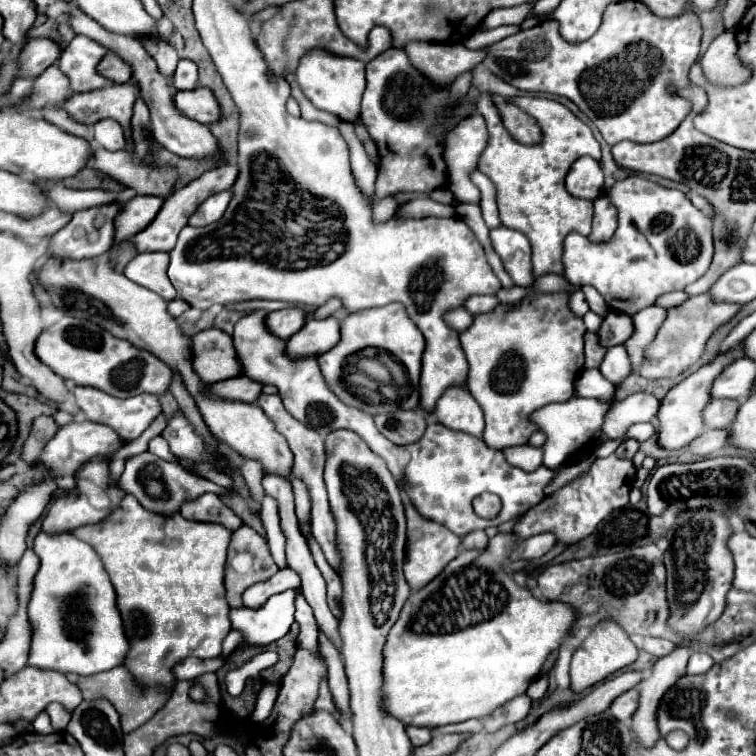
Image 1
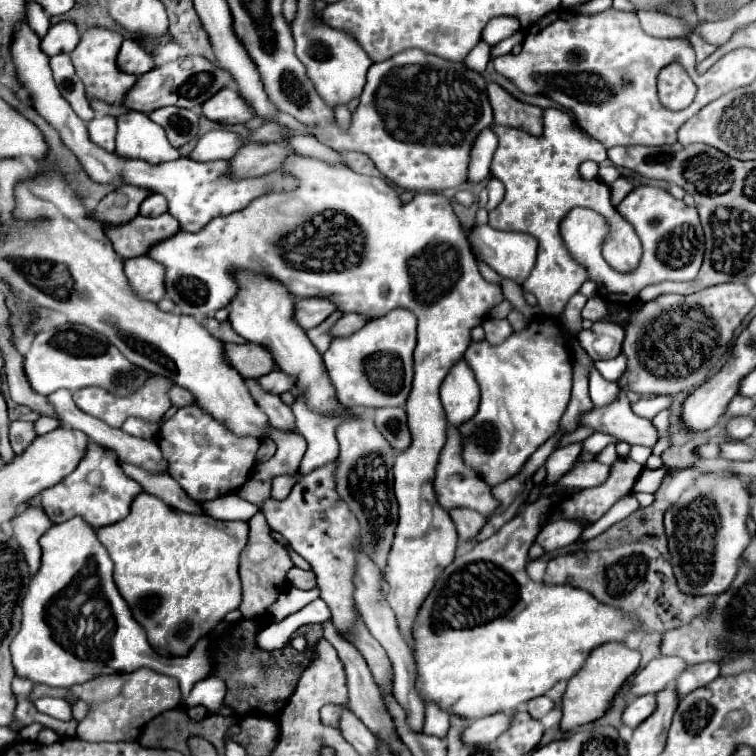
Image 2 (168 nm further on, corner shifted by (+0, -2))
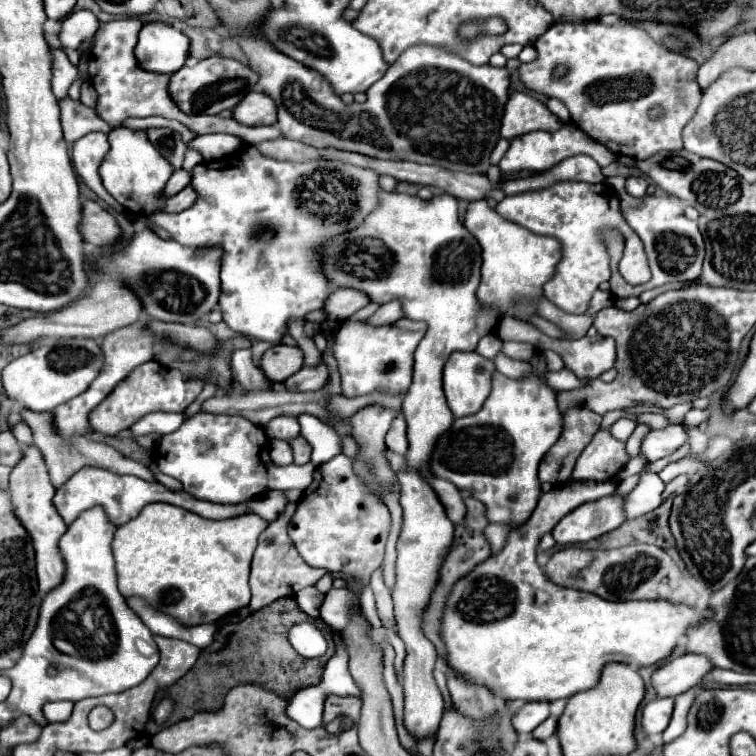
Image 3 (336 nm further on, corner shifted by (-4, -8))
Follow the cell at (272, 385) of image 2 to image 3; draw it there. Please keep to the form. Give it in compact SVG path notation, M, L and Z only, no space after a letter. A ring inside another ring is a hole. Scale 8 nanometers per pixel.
M321 359L317 367L303 367L293 377L289 377L285 381L285 387L289 391L317 391L327 383L327 379L329 379L329 369L327 363Z

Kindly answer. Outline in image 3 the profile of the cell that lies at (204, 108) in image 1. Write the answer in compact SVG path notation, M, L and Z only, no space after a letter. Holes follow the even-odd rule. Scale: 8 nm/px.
M249 93L235 107L235 119L243 125L273 125L277 117L277 107L273 107L273 99L265 93Z

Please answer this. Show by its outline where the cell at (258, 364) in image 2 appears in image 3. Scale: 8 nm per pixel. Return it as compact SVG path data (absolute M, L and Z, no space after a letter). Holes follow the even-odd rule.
M277 345L265 351L261 359L261 369L271 381L285 381L303 367L303 351L299 347Z

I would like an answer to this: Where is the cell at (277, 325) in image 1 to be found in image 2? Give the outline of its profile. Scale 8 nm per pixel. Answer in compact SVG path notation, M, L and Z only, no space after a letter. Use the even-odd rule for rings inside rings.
M297 299L293 317L297 317L297 323L301 329L313 329L321 321L325 321L335 311L335 305L327 299Z

